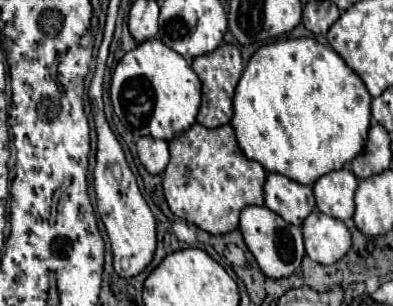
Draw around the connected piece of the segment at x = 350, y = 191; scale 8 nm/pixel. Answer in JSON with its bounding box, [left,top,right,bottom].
[314,168,358,220]

